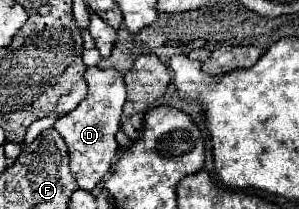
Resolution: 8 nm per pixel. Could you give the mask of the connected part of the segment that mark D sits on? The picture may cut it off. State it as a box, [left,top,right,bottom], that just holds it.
[54,68,126,192]

